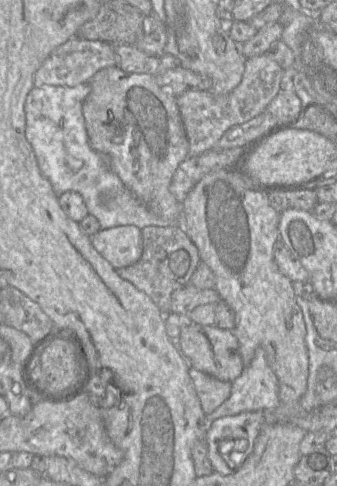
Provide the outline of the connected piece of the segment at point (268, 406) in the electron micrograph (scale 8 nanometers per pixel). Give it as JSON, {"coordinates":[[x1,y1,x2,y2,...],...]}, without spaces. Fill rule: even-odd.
{"coordinates":[[262,347,255,350,250,364,231,385,229,398,206,415,207,430,215,419,243,412,273,411,280,405,278,379]]}

